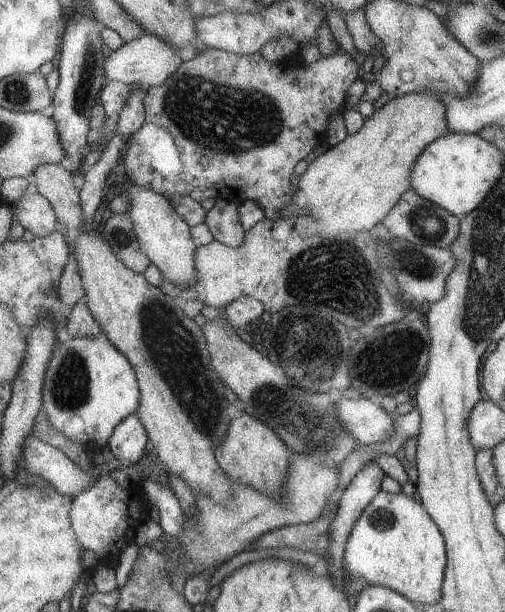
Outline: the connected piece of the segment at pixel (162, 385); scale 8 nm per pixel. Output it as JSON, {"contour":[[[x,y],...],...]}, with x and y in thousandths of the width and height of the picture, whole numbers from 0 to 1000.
{"contour":[[[121,268],[79,270],[67,283],[65,306],[97,324],[111,342],[115,363],[125,371],[121,381],[135,394],[139,410],[147,412],[158,440],[166,497],[206,549],[253,585],[267,605],[277,634],[277,658],[267,673],[305,730],[309,750],[339,783],[360,781],[380,807],[398,806],[438,824],[451,820],[459,810],[459,792],[428,753],[428,734],[446,721],[459,685],[450,678],[453,657],[442,644],[448,632],[422,603],[398,534],[362,513],[364,492],[358,487],[329,484],[315,469],[295,464],[281,446],[257,441],[224,413],[214,395],[178,373],[160,342],[158,307],[145,281],[137,283]]]}

